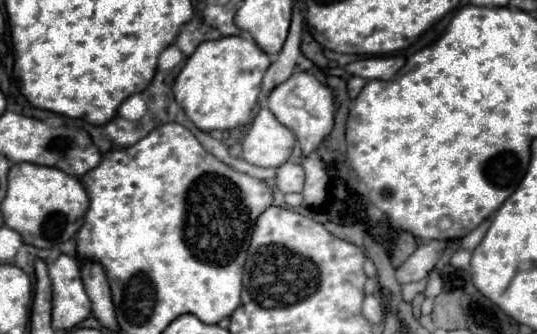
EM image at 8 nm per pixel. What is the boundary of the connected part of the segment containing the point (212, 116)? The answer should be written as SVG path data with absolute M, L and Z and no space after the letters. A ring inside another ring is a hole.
M250 34L206 40L188 58L174 82L176 102L204 132L240 128L250 120L250 112L258 100L260 84L268 66L268 54L258 48Z

